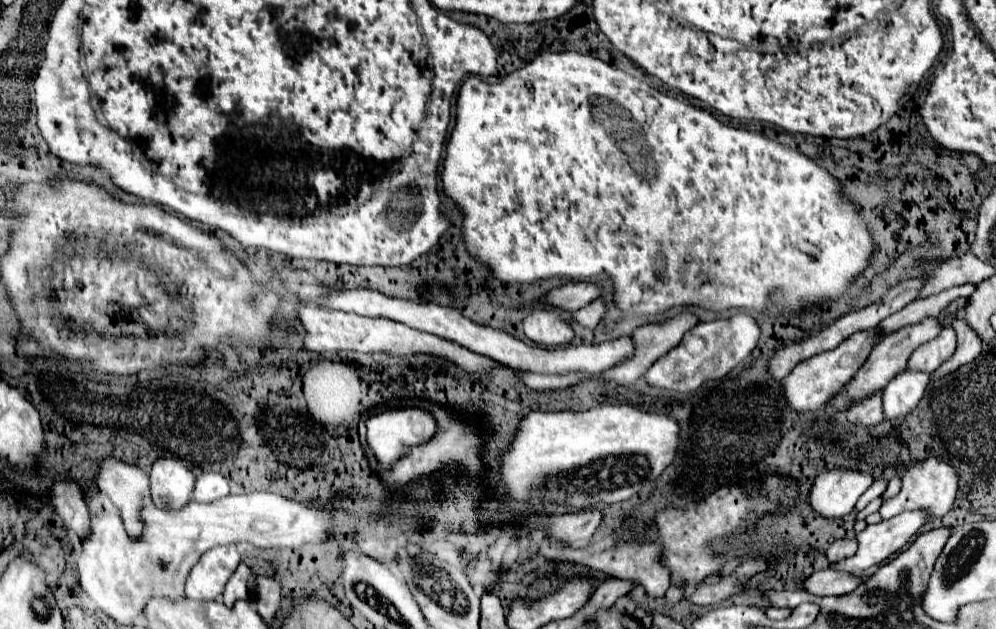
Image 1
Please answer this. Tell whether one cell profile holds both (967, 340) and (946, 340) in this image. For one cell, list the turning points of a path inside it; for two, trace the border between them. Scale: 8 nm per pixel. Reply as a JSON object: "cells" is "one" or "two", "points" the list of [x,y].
{"cells":"two","points":[[930,376],[946,360],[949,360],[955,352],[957,336],[950,324]]}

